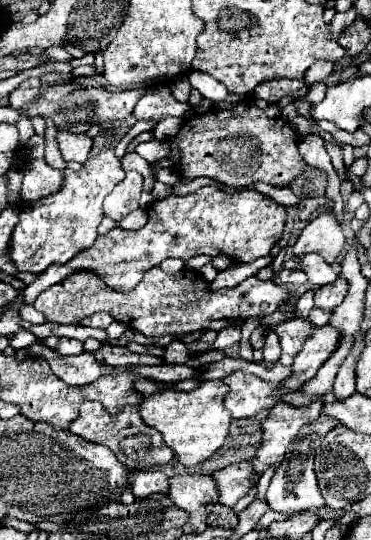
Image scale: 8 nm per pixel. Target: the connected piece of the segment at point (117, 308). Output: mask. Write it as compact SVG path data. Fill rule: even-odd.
M151 267L143 273L139 285L125 293L111 289L97 273L75 271L67 279L43 291L35 299L35 309L41 311L47 321L63 325L79 325L85 317L97 311L105 311L115 321L143 333L145 337L163 337L193 333L203 329L213 319L247 319L251 315L271 315L287 297L291 297L289 289L279 287L273 281L259 281L255 277L245 279L237 287L211 291L203 279L195 281L195 275L189 271L167 275L159 267Z

